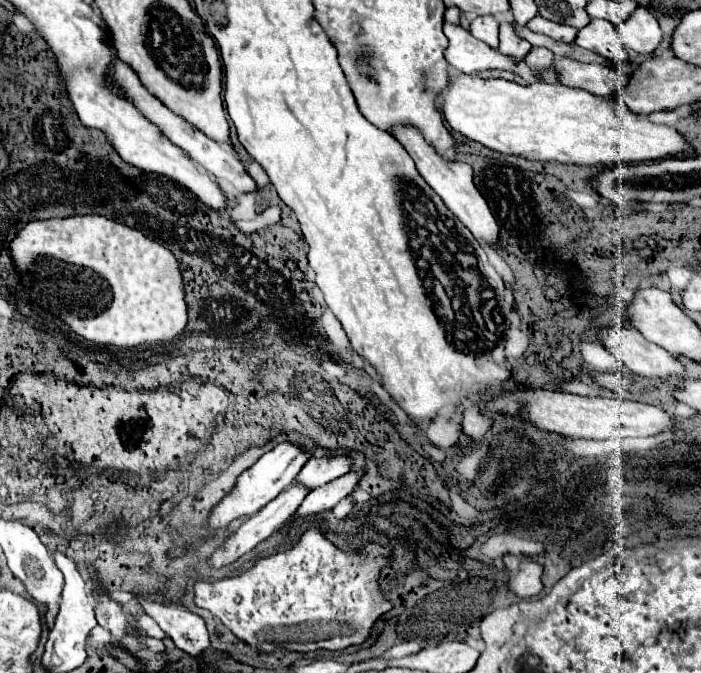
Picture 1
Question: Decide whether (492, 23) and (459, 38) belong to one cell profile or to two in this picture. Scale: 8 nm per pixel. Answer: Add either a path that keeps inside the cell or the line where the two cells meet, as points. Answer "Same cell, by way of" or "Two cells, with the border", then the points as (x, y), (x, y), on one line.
Two cells, with the border (469, 31), (476, 39), (483, 41), (488, 47), (491, 47), (492, 49), (497, 49)

